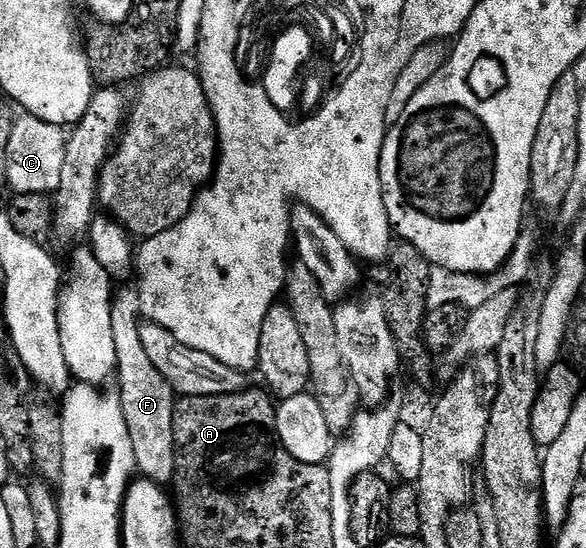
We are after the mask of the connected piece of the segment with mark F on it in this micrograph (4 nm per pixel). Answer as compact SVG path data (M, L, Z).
M129 285L113 296L111 305L111 333L115 336L117 369L116 394L121 400L123 421L127 421L127 433L131 437L131 449L135 453L136 470L152 483L172 484L175 473L175 437L173 436L173 409L175 392L163 373L155 369L141 337L143 316L136 286Z

